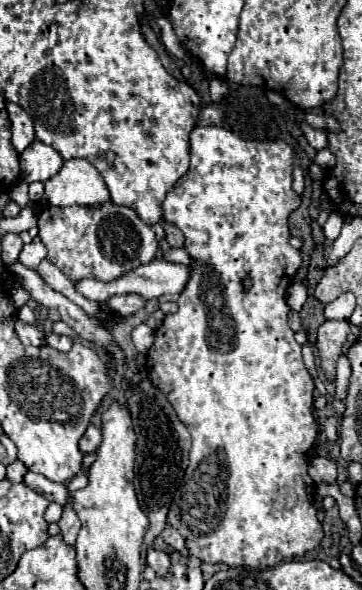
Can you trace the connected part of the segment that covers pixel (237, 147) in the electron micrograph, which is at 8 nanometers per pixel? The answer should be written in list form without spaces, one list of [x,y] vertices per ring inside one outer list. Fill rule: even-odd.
[[[195,126],[191,132],[191,164],[189,170],[175,182],[175,186],[169,190],[167,198],[163,200],[161,214],[163,220],[169,224],[175,224],[187,238],[185,250],[189,256],[193,256],[191,264],[191,278],[185,286],[185,290],[179,296],[179,310],[175,314],[167,314],[161,328],[155,332],[155,342],[151,350],[147,352],[147,372],[151,382],[165,394],[165,398],[175,408],[179,420],[187,426],[193,446],[189,452],[189,468],[183,476],[183,482],[179,484],[167,522],[169,526],[177,528],[181,536],[185,538],[185,546],[189,550],[189,556],[199,558],[207,564],[227,564],[227,566],[247,566],[247,568],[269,568],[273,564],[279,564],[281,560],[291,560],[297,556],[303,556],[305,552],[319,546],[323,540],[321,522],[317,520],[317,508],[313,506],[313,480],[307,474],[307,452],[311,450],[317,434],[319,424],[313,416],[313,378],[307,372],[301,356],[301,346],[293,338],[293,330],[289,328],[287,314],[289,306],[285,300],[285,292],[291,286],[291,280],[301,266],[301,254],[299,250],[291,248],[289,238],[289,214],[299,206],[299,196],[291,190],[293,182],[293,150],[283,142],[255,142],[255,140],[243,140],[235,136],[233,132],[221,128],[221,126]],[[251,276],[253,286],[249,292],[243,290],[243,278]]]

